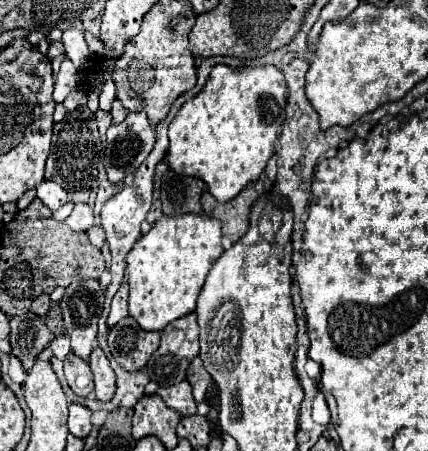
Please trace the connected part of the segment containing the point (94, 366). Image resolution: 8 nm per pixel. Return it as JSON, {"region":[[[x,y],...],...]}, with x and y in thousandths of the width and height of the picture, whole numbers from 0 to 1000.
{"region":[[[222,772],[213,794],[208,794],[208,812],[217,825],[217,843],[222,843],[222,878],[236,891],[255,891],[269,874],[269,829],[255,812],[250,789],[241,785],[236,772]]]}

